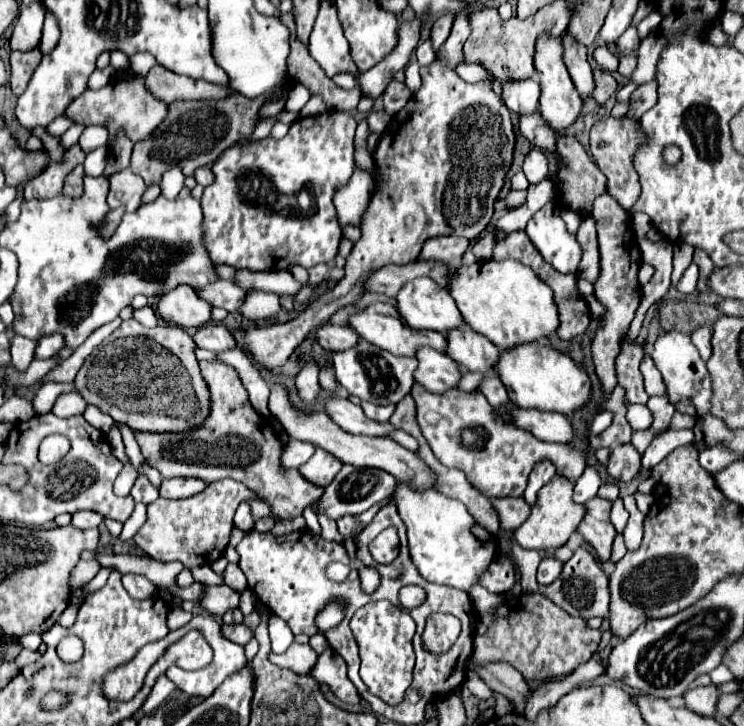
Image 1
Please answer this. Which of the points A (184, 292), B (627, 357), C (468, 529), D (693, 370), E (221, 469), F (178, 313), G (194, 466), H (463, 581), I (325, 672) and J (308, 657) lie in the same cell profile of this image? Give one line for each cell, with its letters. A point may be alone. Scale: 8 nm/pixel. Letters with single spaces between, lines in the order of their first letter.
A F
B
C H
D
E G
I
J

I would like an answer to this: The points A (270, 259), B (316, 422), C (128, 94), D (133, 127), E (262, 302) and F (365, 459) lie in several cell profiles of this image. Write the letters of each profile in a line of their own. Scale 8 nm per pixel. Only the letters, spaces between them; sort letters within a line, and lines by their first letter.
A
B F
C D
E

